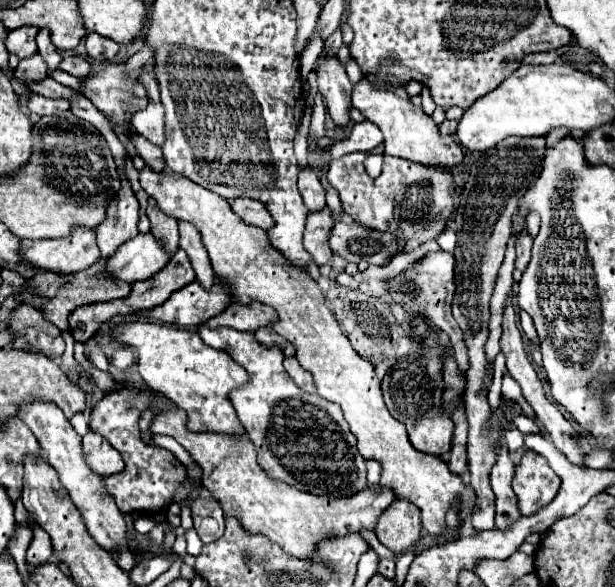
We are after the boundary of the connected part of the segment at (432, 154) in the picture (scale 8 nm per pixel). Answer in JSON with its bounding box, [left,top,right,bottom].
[353,78,465,168]

